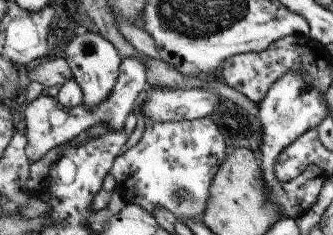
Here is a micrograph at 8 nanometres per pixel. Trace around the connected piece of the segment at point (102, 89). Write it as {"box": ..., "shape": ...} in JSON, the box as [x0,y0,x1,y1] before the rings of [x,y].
{"box":[64,30,123,109],"shape":[[[78,30],[70,38],[64,49],[65,60],[72,70],[72,76],[83,89],[83,103],[94,109],[100,102],[106,100],[115,86],[119,67],[123,58],[119,51],[96,30]]]}

